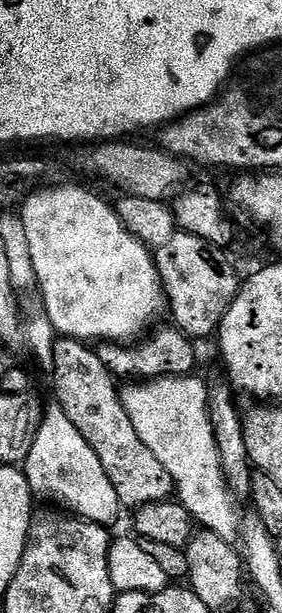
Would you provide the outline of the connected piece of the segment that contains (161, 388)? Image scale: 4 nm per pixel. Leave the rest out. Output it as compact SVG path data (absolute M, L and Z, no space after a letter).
M197 377L151 378L126 385L129 387L121 390L121 403L127 408L127 416L131 416L131 424L135 424L135 432L139 432L139 440L167 468L176 501L187 508L189 517L198 527L236 543L241 534L238 499L225 478L213 422L209 419L209 386Z

